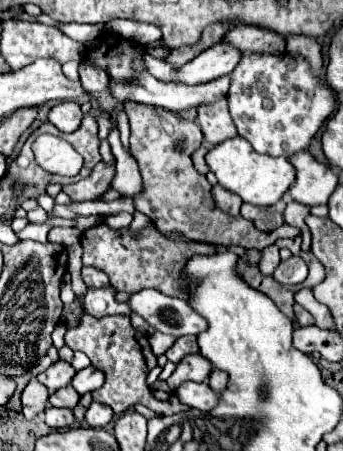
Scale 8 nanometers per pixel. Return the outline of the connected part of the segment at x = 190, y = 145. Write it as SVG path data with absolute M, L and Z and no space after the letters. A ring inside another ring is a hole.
M127 102L125 110L131 122L129 152L137 160L143 176L143 190L133 196L135 210L143 212L163 236L171 232L179 232L181 236L197 242L201 240L201 242L211 242L221 246L235 244L247 250L263 250L265 246L275 244L277 238L295 238L301 234L299 228L289 224L283 224L281 228L275 228L271 232L261 232L249 220L241 216L229 216L229 214L225 214L225 222L223 222L221 220L223 212L213 202L213 196L209 198L211 184L203 174L199 174L193 168L193 162L191 162L191 154L203 142L201 128L191 120L177 118L175 112L155 108L155 106ZM165 178L167 178L167 184L165 184Z

